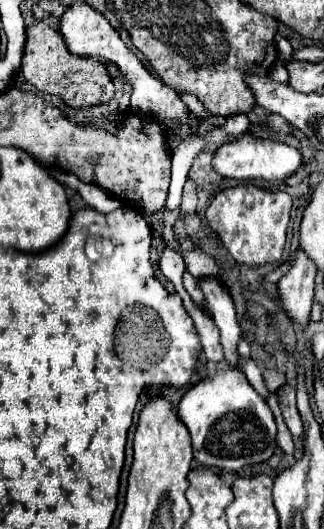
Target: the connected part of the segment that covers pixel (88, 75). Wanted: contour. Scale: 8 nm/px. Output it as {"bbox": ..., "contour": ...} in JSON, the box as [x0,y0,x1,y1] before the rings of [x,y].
{"bbox":[20,21,114,107],"contour":[[[38,21],[26,29],[26,47],[24,47],[20,71],[24,79],[32,83],[38,91],[60,95],[60,99],[70,107],[88,107],[88,105],[110,101],[114,97],[112,79],[108,73],[104,73],[102,65],[96,65],[94,57],[84,59],[84,57],[68,55],[64,37],[60,37],[60,33],[54,33],[54,29],[46,27],[44,21]]]}

